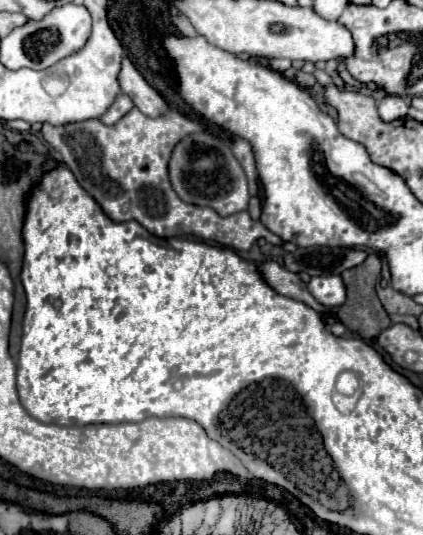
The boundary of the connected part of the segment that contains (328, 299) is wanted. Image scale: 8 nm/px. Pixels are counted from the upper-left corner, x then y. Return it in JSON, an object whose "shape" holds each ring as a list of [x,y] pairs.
{"shape":[[[325,275],[325,277],[311,277],[307,283],[311,295],[325,307],[337,309],[345,301],[345,285],[339,275]]]}

